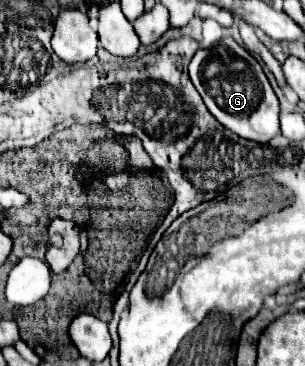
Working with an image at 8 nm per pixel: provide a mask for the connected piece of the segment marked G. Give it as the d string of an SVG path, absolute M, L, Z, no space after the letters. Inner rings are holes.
M224 37L212 49L198 49L190 61L190 79L202 95L208 111L238 137L268 143L280 131L278 97L272 91L262 65L232 37Z

